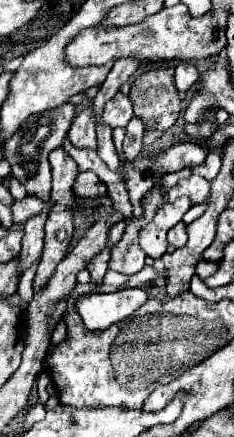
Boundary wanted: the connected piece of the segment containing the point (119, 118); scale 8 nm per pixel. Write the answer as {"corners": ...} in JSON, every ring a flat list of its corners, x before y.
{"corners":[[118,91,114,99,106,103,102,121,114,129,114,127,126,127,130,119,132,119,132,103,124,93]]}

